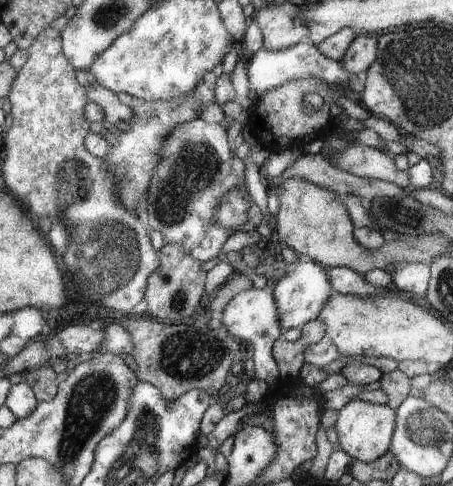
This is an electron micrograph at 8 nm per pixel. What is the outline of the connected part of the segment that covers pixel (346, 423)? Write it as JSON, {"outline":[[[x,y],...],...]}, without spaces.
{"outline":[[[352,399],[338,412],[335,423],[337,432],[336,448],[346,452],[352,461],[371,463],[388,453],[394,430],[394,410],[388,405],[377,405],[360,399]]]}

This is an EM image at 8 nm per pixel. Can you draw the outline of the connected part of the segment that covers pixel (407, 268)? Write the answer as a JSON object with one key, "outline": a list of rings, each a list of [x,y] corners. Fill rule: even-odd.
{"outline":[[[404,263],[392,272],[392,282],[398,290],[412,296],[411,300],[424,304],[427,295],[431,266],[424,263]]]}

